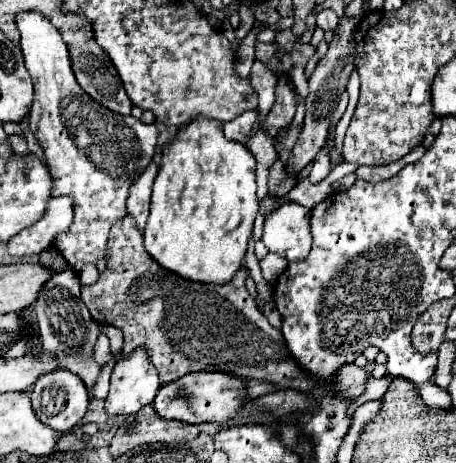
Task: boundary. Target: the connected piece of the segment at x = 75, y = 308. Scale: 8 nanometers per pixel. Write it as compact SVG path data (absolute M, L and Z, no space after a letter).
M67 268L63 272L55 274L51 278L51 282L47 282L47 286L43 286L43 290L39 292L39 298L35 302L35 312L39 318L43 348L57 350L61 366L69 372L79 374L79 378L83 378L85 386L91 392L95 386L95 380L99 376L99 366L95 366L95 360L91 358L93 348L95 348L95 338L99 336L99 324L91 318L87 306L83 304L83 300L79 296L79 290L81 290L79 274L71 268Z

